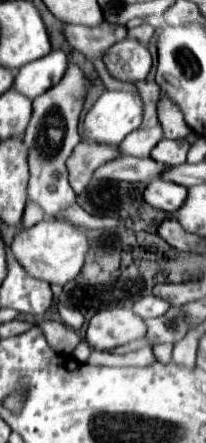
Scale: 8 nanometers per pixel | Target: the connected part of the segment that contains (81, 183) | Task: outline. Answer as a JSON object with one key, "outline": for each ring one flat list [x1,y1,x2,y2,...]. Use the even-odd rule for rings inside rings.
{"outline":[[81,140,75,146,75,152,67,160,71,188,77,194,85,192,85,188,87,188,87,184,91,180,91,172,95,172,95,168,99,168,105,162,111,162,111,160,115,160,119,156,121,156,119,146,97,144,93,140]]}

